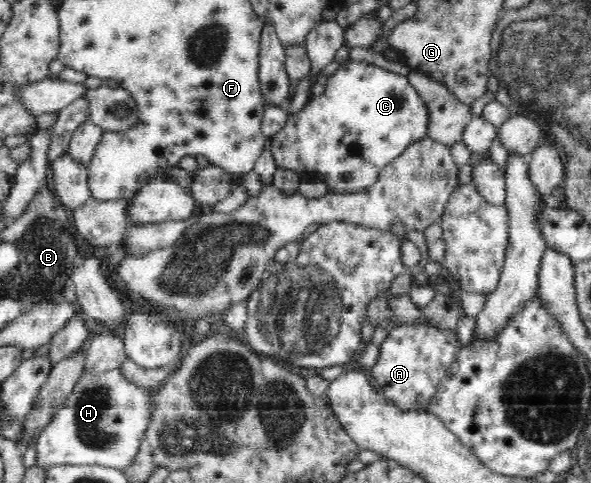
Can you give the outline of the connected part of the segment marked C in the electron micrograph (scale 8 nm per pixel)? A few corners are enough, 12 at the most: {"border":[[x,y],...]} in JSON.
{"border":[[348,61],[270,138],[356,195],[427,137],[407,76]]}

